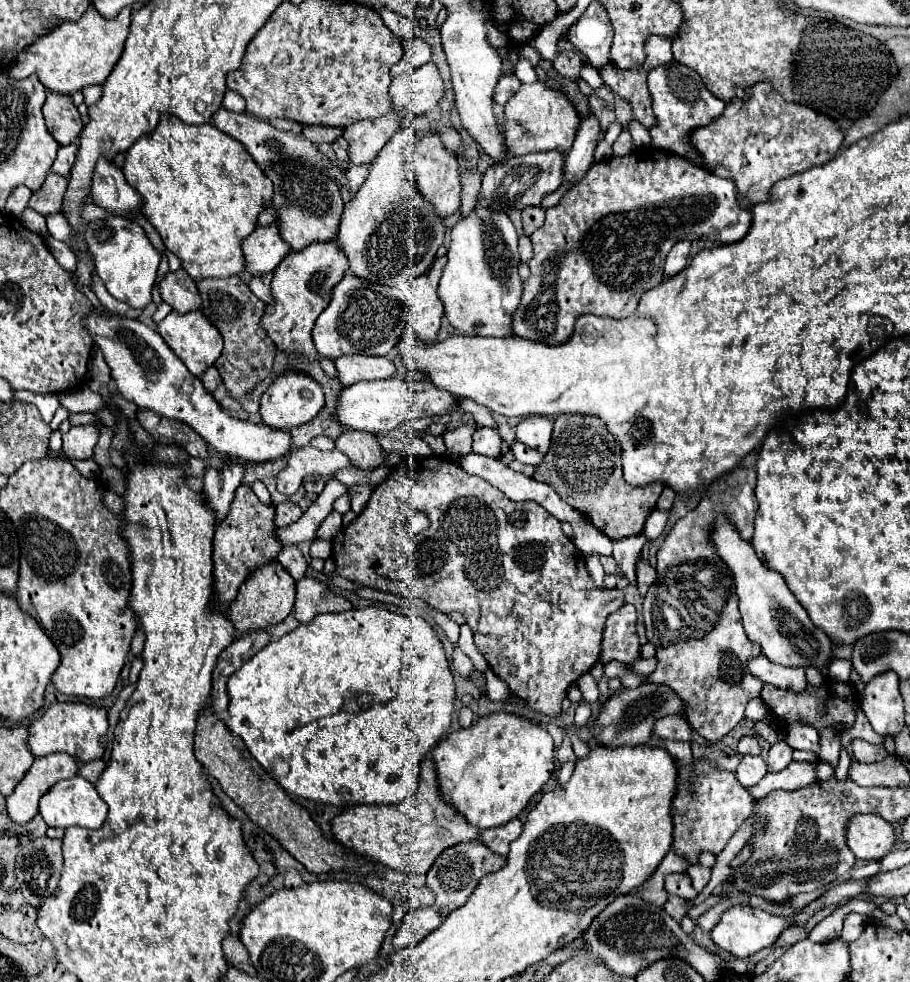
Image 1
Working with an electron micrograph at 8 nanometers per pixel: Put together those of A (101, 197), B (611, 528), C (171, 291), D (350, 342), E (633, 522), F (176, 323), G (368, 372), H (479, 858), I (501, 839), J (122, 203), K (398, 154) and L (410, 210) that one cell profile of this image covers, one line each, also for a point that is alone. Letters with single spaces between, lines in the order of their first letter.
A J
B E
C
D
F
G
H
I
K L

